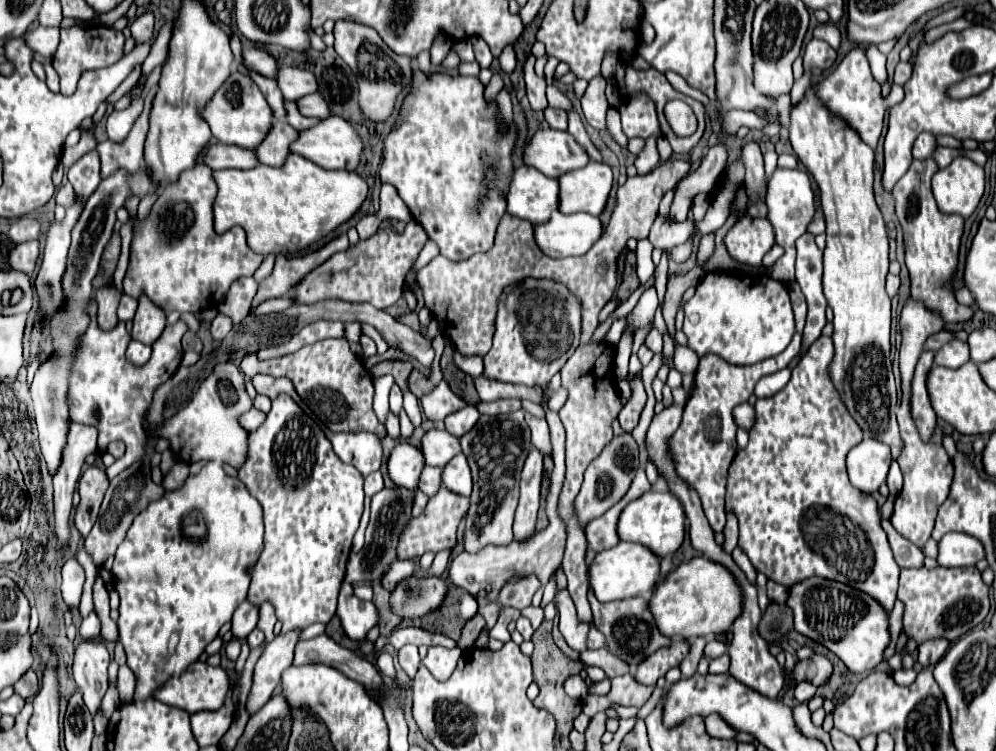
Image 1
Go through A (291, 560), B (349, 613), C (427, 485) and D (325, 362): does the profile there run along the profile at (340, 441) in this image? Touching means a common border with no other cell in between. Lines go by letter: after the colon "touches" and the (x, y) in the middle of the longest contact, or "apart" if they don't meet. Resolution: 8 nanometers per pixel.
A: touches (337, 454)
B: apart
C: apart
D: touches (349, 432)

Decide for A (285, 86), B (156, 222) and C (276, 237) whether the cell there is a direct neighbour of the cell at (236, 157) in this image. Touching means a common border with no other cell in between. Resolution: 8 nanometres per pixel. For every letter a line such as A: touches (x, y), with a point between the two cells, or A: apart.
A: apart
B: touches (206, 165)
C: touches (236, 168)

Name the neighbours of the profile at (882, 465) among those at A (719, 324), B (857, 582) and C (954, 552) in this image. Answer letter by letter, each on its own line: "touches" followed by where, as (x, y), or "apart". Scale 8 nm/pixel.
A: apart
B: touches (847, 471)
C: apart

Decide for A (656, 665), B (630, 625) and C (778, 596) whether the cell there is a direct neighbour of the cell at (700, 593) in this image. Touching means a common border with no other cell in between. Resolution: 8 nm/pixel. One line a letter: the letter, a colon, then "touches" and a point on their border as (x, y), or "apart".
A: touches (681, 637)
B: touches (656, 622)
C: apart

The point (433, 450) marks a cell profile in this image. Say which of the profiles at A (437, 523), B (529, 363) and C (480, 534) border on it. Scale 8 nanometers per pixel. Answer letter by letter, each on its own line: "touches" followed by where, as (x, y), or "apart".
A: apart
B: apart
C: touches (459, 445)

